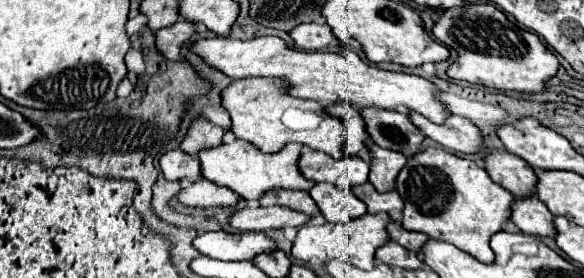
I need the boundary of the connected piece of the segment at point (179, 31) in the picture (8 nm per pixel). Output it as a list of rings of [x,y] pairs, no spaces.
[[[180,19],[180,21],[176,21],[176,25],[156,31],[156,45],[164,57],[168,57],[172,61],[182,61],[180,49],[186,41],[190,41],[190,37],[194,33],[196,33],[196,25]]]

